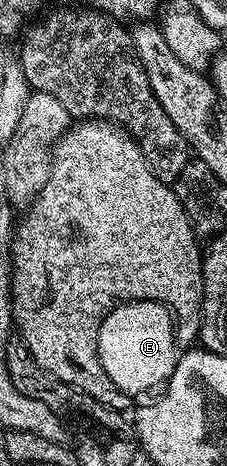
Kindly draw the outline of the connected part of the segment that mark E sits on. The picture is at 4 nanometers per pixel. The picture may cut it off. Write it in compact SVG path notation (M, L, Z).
M155 300L120 304L103 319L98 331L98 360L119 391L132 397L170 380L178 363L179 346L170 308Z

